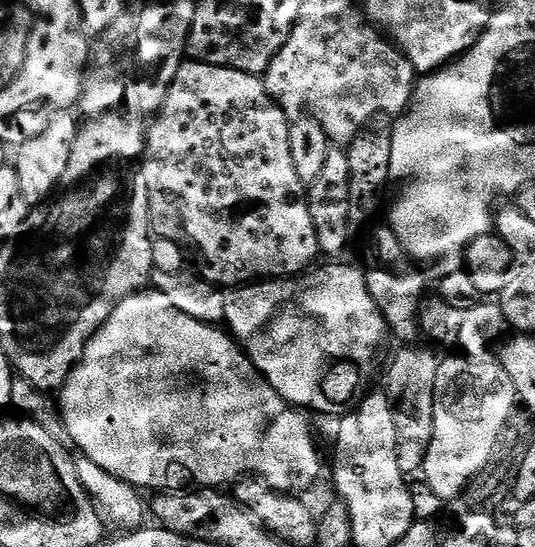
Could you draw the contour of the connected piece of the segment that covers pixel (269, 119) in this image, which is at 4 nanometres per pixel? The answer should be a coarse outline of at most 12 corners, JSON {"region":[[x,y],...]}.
{"region":[[180,63],[145,132],[152,233],[230,290],[320,259],[292,121]]}

